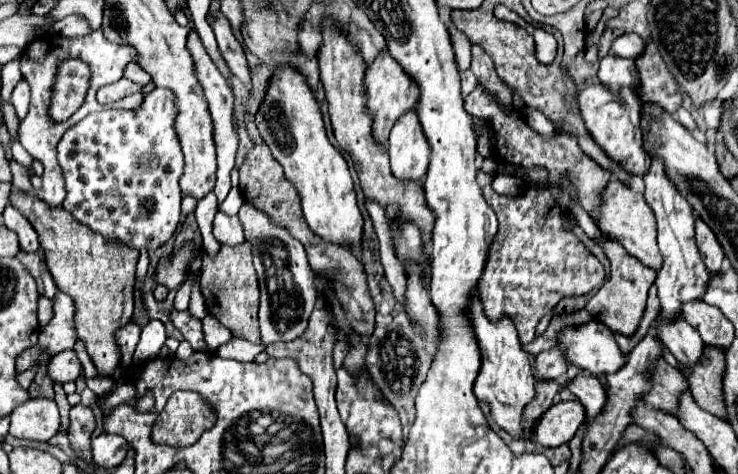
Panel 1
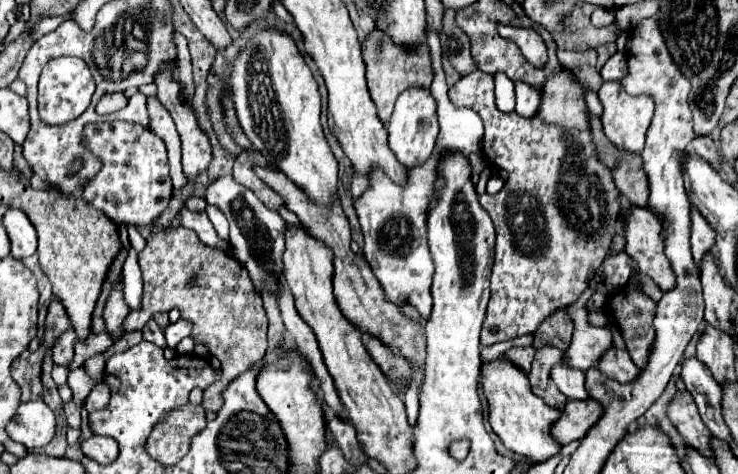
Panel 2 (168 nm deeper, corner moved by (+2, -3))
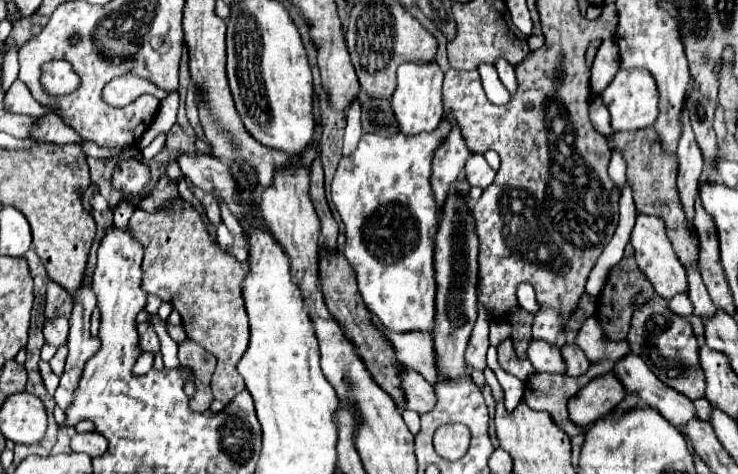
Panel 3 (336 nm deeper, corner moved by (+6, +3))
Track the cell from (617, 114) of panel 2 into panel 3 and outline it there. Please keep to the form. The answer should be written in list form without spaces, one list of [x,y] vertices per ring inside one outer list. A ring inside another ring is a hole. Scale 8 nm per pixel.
[[[631,68],[631,70],[619,70],[617,76],[613,78],[613,82],[601,92],[601,100],[603,104],[609,108],[611,117],[611,128],[615,132],[635,132],[641,128],[649,128],[659,110],[657,110],[657,86],[653,76],[649,76],[647,70],[641,68]]]

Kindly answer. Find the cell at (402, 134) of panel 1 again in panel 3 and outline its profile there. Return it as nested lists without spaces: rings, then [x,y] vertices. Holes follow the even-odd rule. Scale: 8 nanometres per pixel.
[[[407,62],[397,68],[397,90],[391,98],[391,108],[393,108],[401,134],[433,132],[439,126],[439,122],[443,118],[441,82],[443,82],[443,72],[435,62],[429,62],[423,66]]]

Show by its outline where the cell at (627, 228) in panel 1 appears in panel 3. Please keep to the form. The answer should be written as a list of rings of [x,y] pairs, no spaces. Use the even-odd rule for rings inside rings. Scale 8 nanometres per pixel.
[[[639,214],[637,222],[635,222],[635,228],[631,232],[631,244],[635,248],[635,260],[639,264],[639,270],[647,276],[647,280],[653,284],[653,288],[659,296],[669,300],[671,296],[681,294],[681,292],[687,290],[685,268],[681,266],[681,262],[677,260],[677,254],[671,248],[671,242],[665,234],[665,224],[663,224],[661,218]]]

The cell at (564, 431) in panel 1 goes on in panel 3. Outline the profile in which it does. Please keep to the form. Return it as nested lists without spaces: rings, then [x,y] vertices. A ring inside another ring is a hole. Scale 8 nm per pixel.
[[[609,372],[605,376],[599,376],[569,400],[569,418],[573,418],[573,424],[579,424],[579,428],[585,428],[611,414],[623,396],[625,390],[615,374]]]

